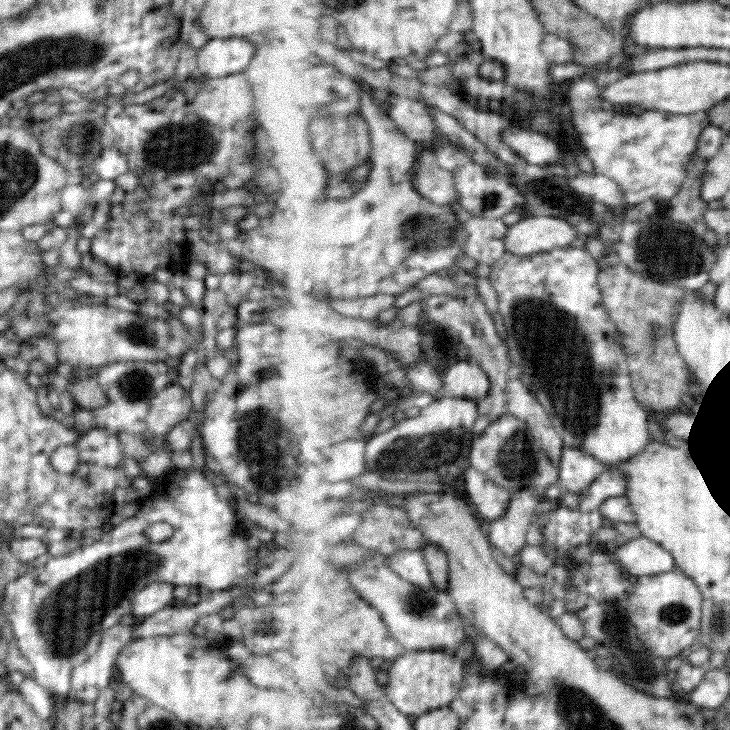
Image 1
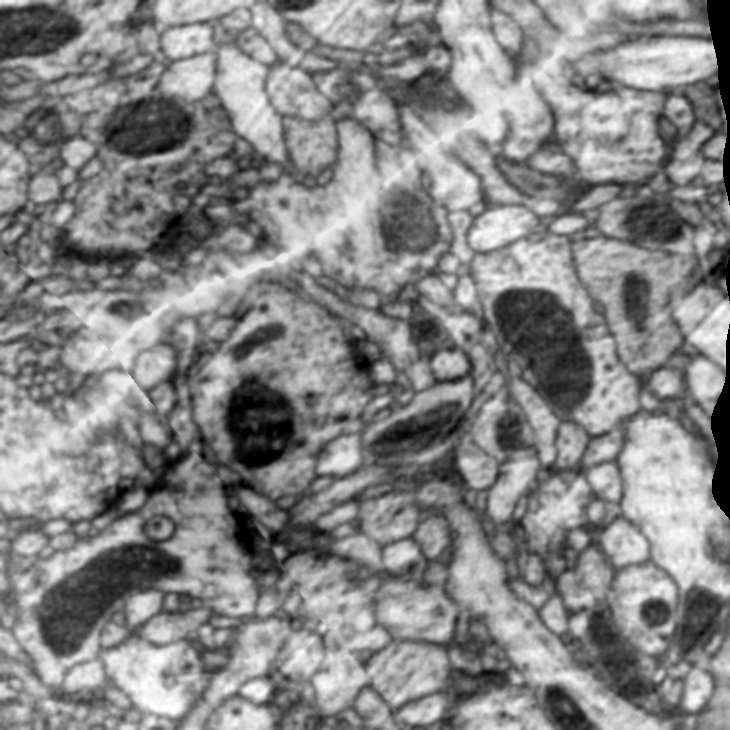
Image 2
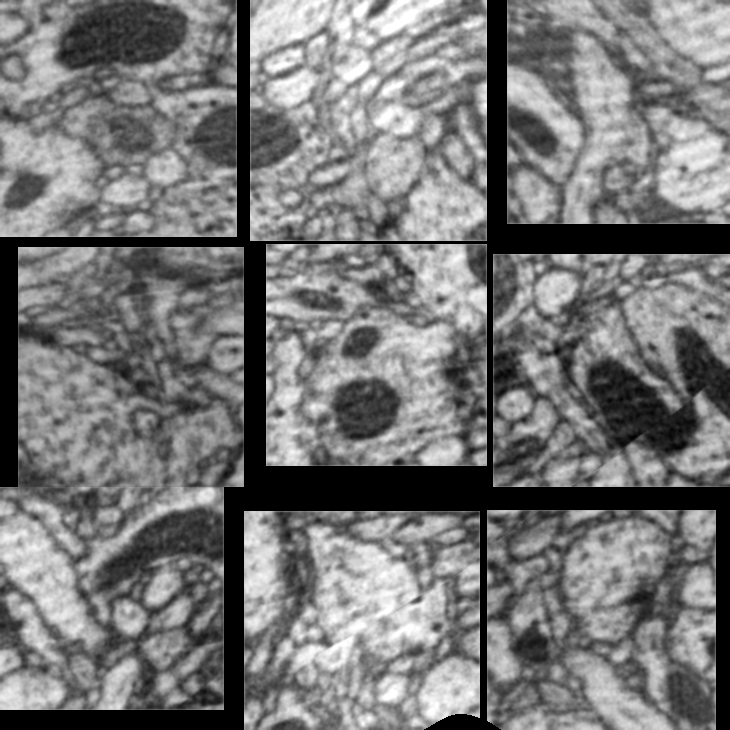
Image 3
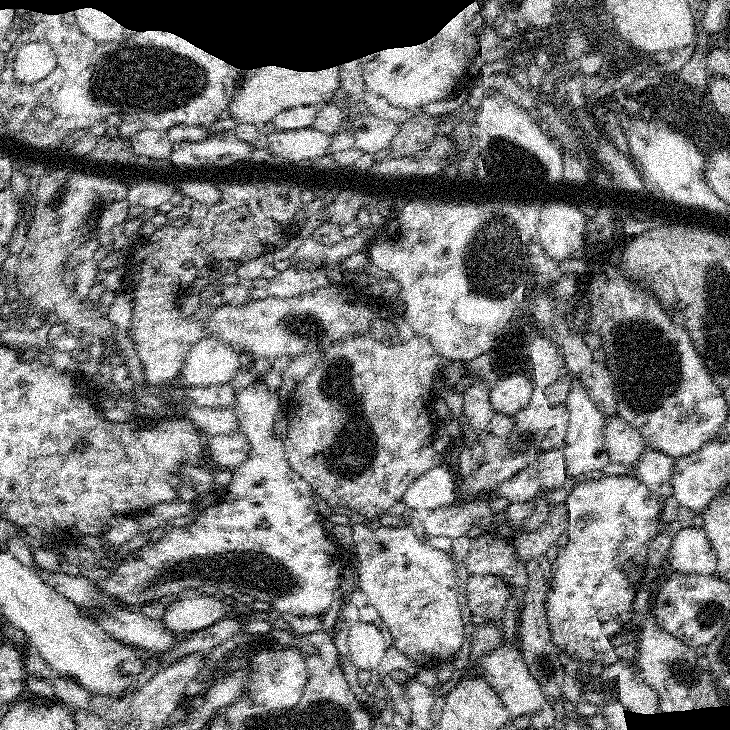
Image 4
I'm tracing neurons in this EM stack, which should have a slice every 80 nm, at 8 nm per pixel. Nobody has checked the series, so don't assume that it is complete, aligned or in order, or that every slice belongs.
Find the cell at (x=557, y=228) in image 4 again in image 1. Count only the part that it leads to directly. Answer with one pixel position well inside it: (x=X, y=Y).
(x=537, y=234)

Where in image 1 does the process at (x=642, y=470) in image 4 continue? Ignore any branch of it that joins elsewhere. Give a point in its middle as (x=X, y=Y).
(x=577, y=467)

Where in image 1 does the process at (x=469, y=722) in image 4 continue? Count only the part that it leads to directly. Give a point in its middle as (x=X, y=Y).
(x=418, y=681)

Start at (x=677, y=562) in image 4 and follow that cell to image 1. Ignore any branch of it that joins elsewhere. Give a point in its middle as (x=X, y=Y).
(x=642, y=557)

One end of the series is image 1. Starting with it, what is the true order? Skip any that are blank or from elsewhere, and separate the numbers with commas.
1, 2, 3, 4

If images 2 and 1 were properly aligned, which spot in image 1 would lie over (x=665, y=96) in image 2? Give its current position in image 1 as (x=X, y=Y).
(x=697, y=118)

